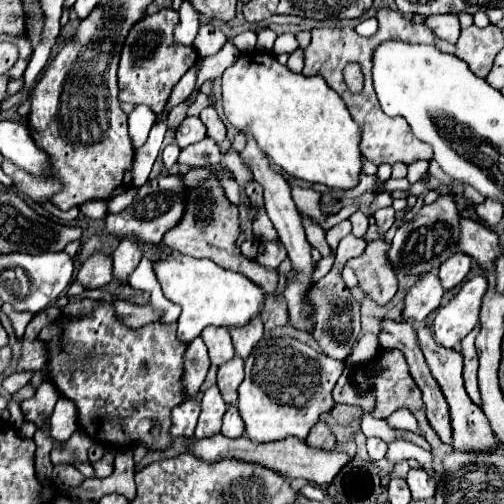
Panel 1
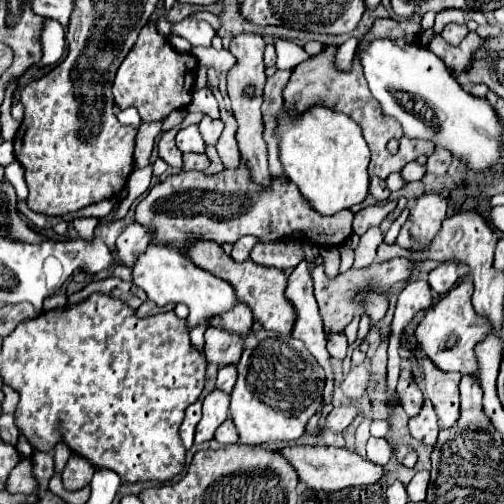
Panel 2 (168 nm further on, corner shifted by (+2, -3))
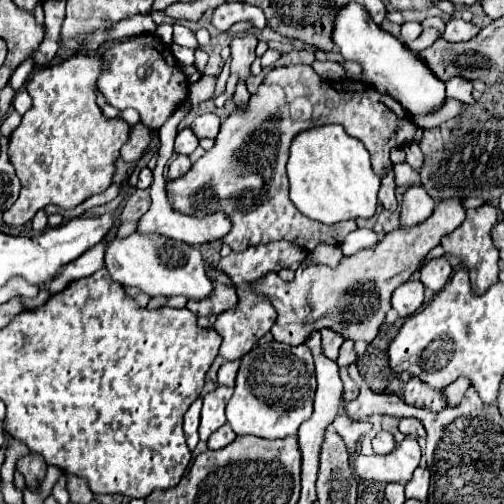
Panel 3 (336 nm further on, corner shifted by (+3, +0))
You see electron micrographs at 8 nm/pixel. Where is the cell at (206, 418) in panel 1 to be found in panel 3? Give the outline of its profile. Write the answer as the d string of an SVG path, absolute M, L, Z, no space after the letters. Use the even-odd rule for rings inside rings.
M217 387L215 391L207 393L203 397L203 411L201 411L201 425L199 425L199 437L201 441L207 441L213 431L217 431L221 425L225 425L225 405L231 399L233 389L229 387Z

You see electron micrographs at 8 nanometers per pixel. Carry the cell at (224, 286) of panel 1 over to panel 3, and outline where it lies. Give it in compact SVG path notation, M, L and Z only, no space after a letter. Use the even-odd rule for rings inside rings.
M131 233L125 239L111 239L105 251L105 267L117 283L137 287L149 297L183 295L187 299L199 301L213 293L213 283L205 275L205 261L199 249L159 235Z

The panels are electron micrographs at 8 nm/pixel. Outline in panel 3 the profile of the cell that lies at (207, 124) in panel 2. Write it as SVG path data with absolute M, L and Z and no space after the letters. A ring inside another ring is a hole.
M203 113L199 115L193 123L191 123L191 131L201 139L201 137L209 137L215 139L217 131L221 127L221 119L215 113Z

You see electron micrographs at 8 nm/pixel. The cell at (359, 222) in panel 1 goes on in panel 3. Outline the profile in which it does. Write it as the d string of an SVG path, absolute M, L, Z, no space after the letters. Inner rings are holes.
M489 203L477 207L477 209L469 209L467 211L467 217L465 221L449 235L445 235L441 239L441 247L445 249L445 253L449 255L455 255L463 261L463 265L469 269L469 275L471 275L471 289L475 295L483 295L491 283L499 281L499 253L491 241L491 229L499 223L499 215L497 215L497 209Z

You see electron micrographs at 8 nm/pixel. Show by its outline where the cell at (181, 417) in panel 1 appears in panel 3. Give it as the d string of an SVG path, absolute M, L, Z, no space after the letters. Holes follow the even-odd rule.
M197 399L185 413L185 439L187 439L187 447L193 451L199 435L197 435L197 427L199 427L199 413L201 413L201 399Z

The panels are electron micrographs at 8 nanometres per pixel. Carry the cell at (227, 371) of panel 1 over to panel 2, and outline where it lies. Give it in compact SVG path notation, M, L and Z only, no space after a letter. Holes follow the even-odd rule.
M222 366L218 372L218 380L216 380L216 388L230 394L232 388L236 384L236 366Z

